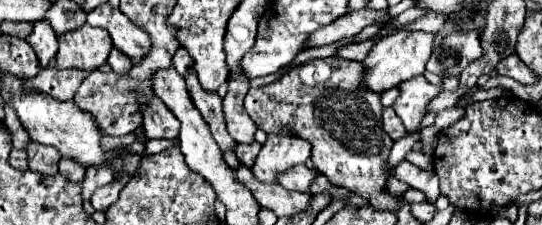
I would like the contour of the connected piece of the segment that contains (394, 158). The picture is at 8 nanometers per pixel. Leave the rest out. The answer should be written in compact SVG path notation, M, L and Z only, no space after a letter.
M420 132L408 134L408 136L404 136L402 140L396 140L396 144L394 144L392 152L390 152L390 166L394 168L394 166L412 150L412 146L414 146L416 142L422 142L422 134L420 134Z

